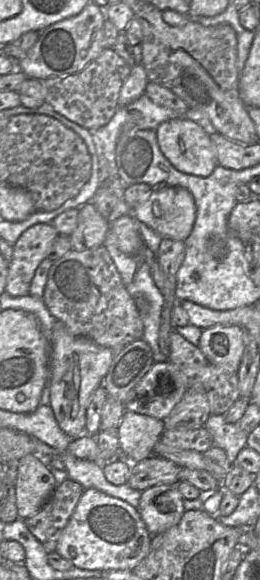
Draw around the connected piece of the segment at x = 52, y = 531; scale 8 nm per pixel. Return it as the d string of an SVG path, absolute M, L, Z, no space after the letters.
M66 478L56 485L49 499L37 513L24 519L29 531L48 553L56 552L59 537L83 491L84 488L81 484Z

